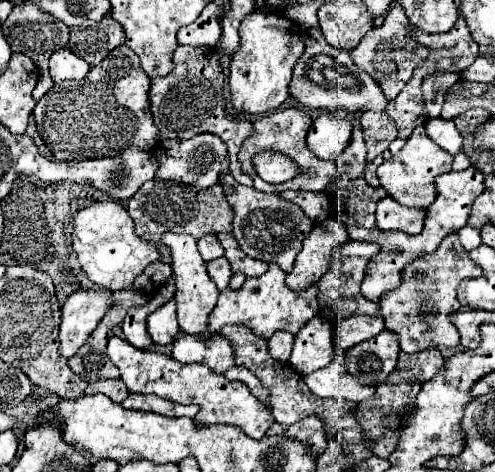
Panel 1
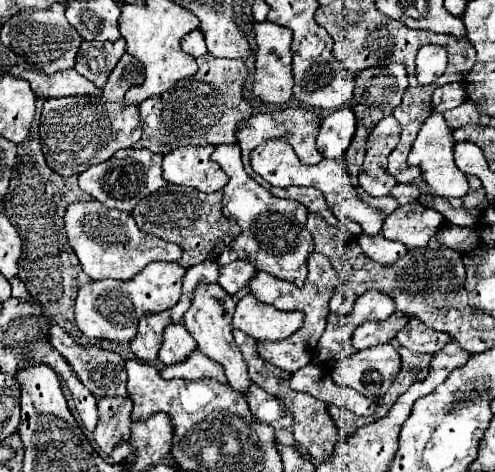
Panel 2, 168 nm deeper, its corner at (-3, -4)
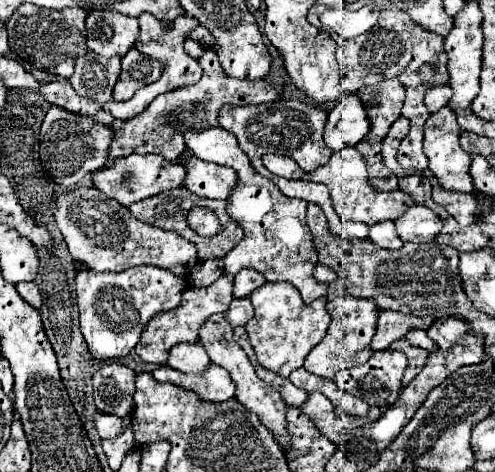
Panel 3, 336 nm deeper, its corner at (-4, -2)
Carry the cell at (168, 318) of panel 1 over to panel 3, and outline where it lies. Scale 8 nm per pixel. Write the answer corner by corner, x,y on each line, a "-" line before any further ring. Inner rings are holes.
197,342
195,346
187,346
187,344
173,346
167,364
179,372
203,372
211,364
211,360
205,348

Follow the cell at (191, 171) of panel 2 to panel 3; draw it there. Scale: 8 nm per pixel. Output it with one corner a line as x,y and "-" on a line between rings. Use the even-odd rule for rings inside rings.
195,158
195,162
191,162
191,166
185,168
187,168
187,178
183,186
201,198
227,200
233,186
239,180
231,168
203,162
199,158

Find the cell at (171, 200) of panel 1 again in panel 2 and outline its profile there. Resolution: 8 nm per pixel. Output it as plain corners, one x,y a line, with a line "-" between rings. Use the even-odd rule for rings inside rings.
168,184
150,196
144,196
132,210
132,216
142,232
174,242
184,250
182,258
178,260
182,268
190,268
206,260
216,260
222,250
240,234
238,224
222,214
222,190
214,194
202,194
188,186

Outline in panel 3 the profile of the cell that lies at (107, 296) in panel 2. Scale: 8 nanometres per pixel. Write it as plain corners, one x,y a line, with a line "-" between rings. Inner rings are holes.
139,266
123,272
83,270
75,276
77,306
81,314
81,332
89,352
97,360
125,358
139,342
143,326
151,316
179,306
187,278
175,278
157,266

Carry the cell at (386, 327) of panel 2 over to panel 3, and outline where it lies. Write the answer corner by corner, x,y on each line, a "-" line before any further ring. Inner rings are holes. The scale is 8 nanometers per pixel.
381,310
377,316
377,332
373,336
373,350
387,350
389,344
393,344
395,340
403,338
409,330
415,328
423,328
427,330
437,318
435,316
409,316
409,314
401,314
401,312
393,312
393,310

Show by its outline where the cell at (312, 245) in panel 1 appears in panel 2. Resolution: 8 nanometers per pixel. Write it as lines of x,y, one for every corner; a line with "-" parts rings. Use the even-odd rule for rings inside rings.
314,252
308,258
308,278
306,278
304,286
282,282
276,276
270,276
270,274
264,274
264,272
258,272
254,276
254,280
250,280
250,290
262,302
272,304
278,310
302,310
306,314
302,328
294,336
290,336
286,340
280,340
280,342
274,342
274,344
258,342
258,352
266,362
270,362
270,364
274,364
274,366
278,366
280,370
286,370
286,372
296,372
302,366
310,364
310,360
312,360
312,356
316,352
316,342
320,340
320,336
324,332
324,326
326,326
328,300
330,300
330,294
334,290
334,284
338,284
336,270
332,268
330,260
326,256
322,256
322,254
318,254
318,252

